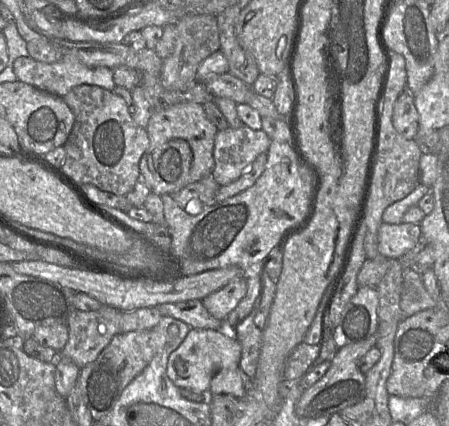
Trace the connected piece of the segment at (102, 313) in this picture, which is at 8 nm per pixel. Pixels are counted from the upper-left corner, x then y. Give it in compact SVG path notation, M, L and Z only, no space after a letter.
M102 305L95 311L74 309L68 316L68 341L61 357L69 359L80 369L95 361L112 338L120 333L123 312Z

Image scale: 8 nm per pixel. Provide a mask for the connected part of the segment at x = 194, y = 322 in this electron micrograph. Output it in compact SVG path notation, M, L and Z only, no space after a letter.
M201 300L167 303L157 306L162 316L176 318L192 329L224 329L224 321L214 318L205 308Z

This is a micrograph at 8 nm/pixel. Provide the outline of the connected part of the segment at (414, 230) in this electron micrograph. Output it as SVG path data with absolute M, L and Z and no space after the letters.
M383 222L378 230L378 251L389 259L401 259L421 237L420 224Z

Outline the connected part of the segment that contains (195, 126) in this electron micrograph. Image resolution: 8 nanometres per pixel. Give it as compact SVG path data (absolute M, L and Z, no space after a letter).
M179 103L157 110L147 125L149 147L140 159L140 174L151 193L172 195L189 184L212 176L214 141L218 132L201 104Z

